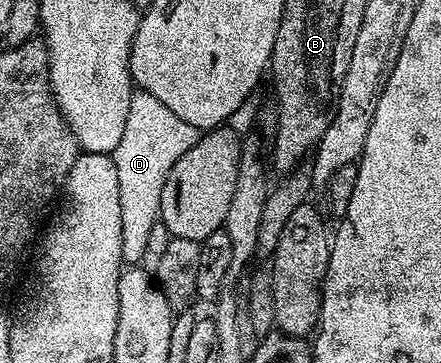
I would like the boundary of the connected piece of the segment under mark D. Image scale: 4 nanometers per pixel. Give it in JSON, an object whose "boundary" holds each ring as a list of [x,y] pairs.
{"boundary":[[[142,90],[132,91],[129,102],[129,115],[125,117],[125,130],[121,142],[117,142],[115,165],[117,166],[117,186],[121,202],[121,250],[127,262],[139,262],[142,256],[148,255],[149,234],[155,224],[160,223],[161,190],[169,170],[185,154],[197,146],[201,129],[189,126],[169,110],[169,106],[157,102],[153,94]]]}

